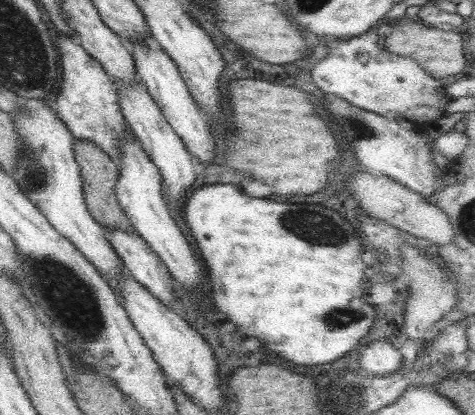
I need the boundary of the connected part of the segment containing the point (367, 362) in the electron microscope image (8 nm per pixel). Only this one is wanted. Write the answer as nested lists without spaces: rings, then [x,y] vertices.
[[[372,341],[360,351],[360,371],[366,377],[382,377],[400,367],[400,353],[386,341]]]

